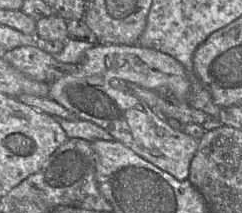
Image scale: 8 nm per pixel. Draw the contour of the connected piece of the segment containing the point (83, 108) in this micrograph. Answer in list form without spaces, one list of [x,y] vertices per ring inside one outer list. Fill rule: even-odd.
[[[95,44],[92,48],[85,51],[81,60],[77,63],[75,73],[66,75],[50,83],[49,98],[62,105],[75,115],[77,119],[92,122],[103,128],[116,141],[131,149],[139,157],[169,173],[175,179],[179,181],[188,179],[190,163],[197,151],[199,140],[187,135],[182,129],[175,130],[171,128],[144,102],[128,91],[113,87],[110,83],[111,79],[121,79],[148,90],[166,87],[176,98],[186,101],[190,90],[190,82],[185,67],[178,60],[166,53],[144,48],[137,44]]]

